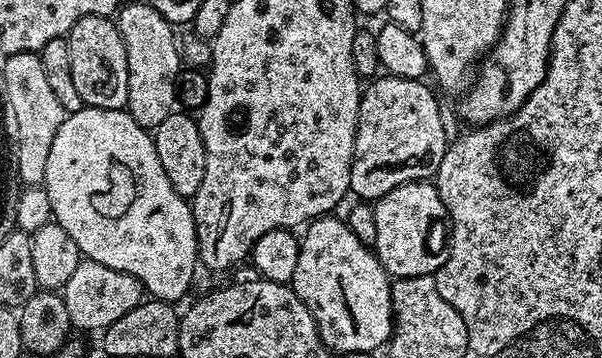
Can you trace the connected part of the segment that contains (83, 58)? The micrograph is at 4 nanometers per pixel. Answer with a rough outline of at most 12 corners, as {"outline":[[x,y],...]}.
{"outline":[[82,16],[65,39],[88,108],[126,109],[118,23]]}

